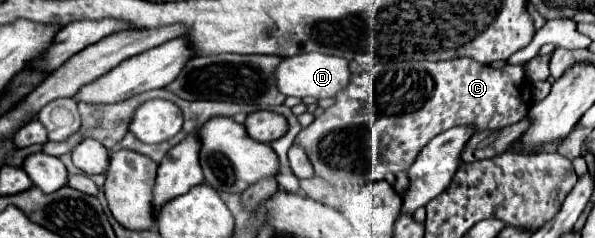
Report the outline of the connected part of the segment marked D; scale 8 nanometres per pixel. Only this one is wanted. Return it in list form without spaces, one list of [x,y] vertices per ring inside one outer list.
[[[300,54],[286,58],[278,68],[276,68],[276,80],[278,88],[286,96],[296,96],[296,98],[334,98],[338,92],[342,92],[350,84],[350,70],[348,70],[348,60],[340,56],[328,56],[328,54]]]

